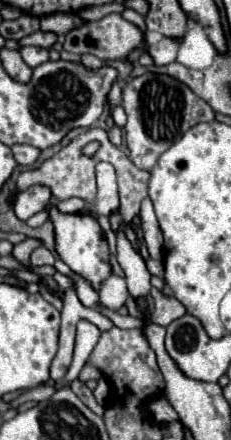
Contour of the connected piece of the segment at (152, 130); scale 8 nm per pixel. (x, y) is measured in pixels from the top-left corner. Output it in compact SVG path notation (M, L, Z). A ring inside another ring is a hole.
M145 72L137 78L131 78L123 86L123 108L127 112L125 124L125 140L129 148L129 158L141 170L151 170L159 156L177 142L193 124L215 120L213 108L205 100L201 100L189 86L167 74ZM177 86L177 90L175 90Z

